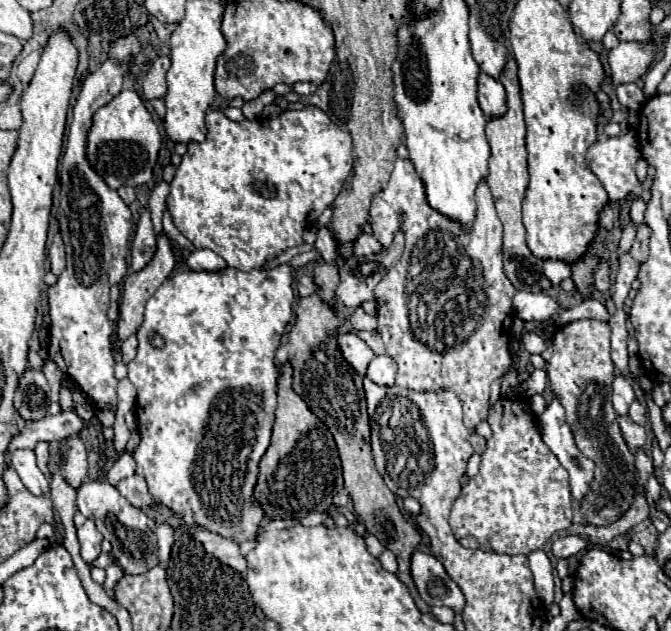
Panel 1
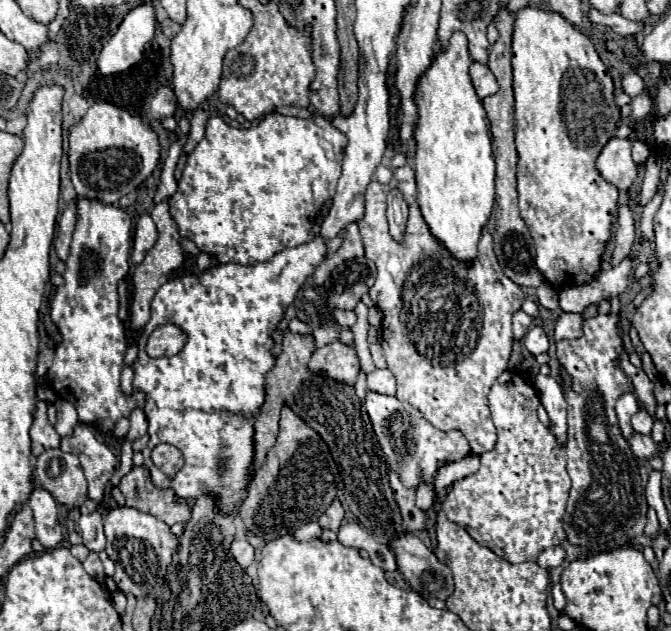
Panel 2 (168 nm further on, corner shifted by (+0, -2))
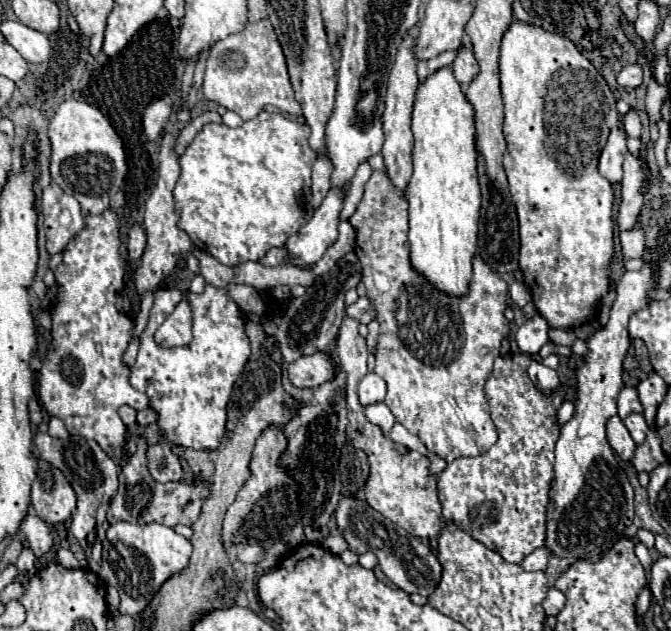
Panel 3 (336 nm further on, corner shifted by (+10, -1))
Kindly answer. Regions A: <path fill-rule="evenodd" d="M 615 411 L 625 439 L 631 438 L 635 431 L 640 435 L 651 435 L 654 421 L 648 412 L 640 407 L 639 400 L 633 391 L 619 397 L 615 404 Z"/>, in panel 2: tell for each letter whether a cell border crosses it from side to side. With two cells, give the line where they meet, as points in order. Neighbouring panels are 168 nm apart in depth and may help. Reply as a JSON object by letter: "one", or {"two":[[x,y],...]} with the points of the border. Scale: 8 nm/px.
{"A":{"two":[[640,409],[630,417],[630,423],[635,430]]}}

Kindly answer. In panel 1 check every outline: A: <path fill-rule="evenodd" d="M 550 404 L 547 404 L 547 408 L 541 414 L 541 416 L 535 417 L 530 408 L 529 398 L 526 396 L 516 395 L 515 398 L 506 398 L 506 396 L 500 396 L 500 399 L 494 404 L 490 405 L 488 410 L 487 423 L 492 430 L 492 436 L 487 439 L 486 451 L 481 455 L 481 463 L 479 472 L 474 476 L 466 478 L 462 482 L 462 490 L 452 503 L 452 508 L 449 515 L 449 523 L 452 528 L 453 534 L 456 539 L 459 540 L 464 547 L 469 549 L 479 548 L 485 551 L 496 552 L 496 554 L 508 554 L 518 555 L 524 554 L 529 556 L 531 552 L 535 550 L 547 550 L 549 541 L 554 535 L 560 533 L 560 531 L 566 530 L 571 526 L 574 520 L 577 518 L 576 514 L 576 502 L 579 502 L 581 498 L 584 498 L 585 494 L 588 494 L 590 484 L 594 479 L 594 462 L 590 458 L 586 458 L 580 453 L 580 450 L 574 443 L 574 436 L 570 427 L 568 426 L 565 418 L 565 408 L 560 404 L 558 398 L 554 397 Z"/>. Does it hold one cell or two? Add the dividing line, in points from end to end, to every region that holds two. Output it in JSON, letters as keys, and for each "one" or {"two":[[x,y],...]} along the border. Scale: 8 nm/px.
{"A":{"two":[[537,417],[536,425],[541,440],[569,475],[570,495],[575,502]]}}

